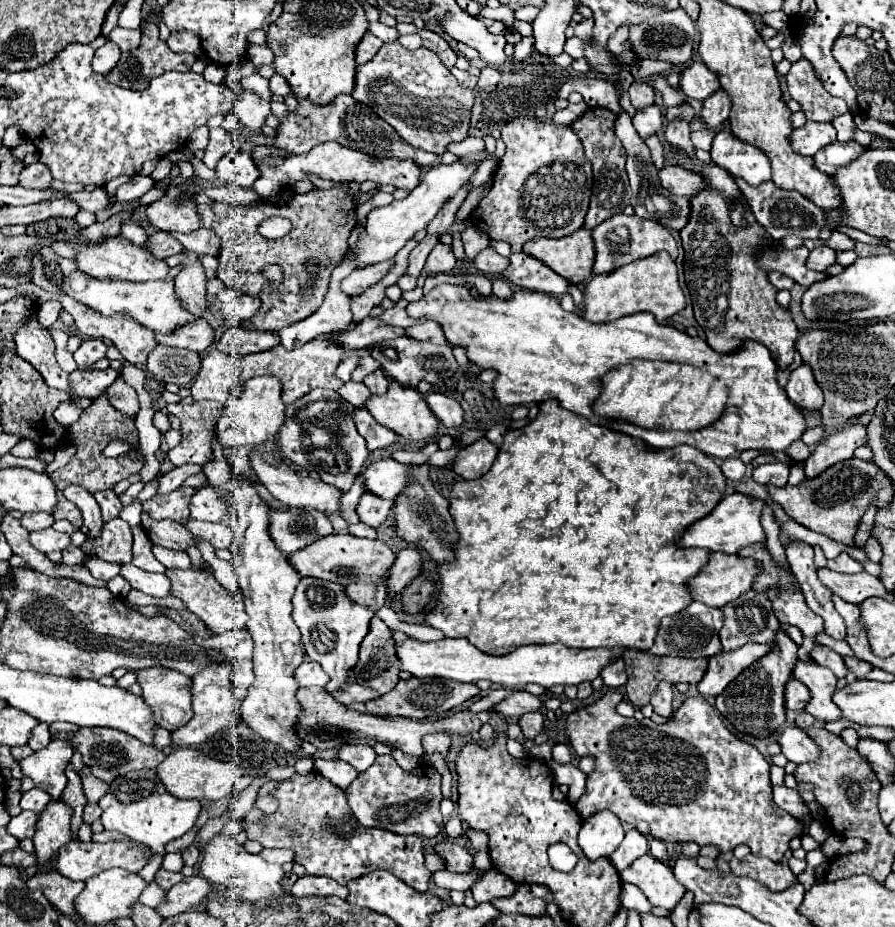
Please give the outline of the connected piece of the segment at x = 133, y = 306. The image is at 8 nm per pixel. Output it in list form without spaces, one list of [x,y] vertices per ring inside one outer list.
[[[71,272],[63,278],[61,290],[77,300],[79,304],[103,314],[103,316],[115,316],[123,314],[135,320],[137,324],[149,328],[155,334],[171,334],[177,328],[197,320],[195,314],[183,308],[181,298],[177,298],[173,290],[173,272],[165,276],[165,280],[147,280],[147,282],[127,282],[127,280],[111,280],[111,278],[93,278],[85,272]]]

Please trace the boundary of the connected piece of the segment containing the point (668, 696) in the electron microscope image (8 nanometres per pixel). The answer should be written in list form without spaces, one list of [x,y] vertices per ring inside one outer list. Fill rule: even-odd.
[[[659,684],[659,688],[653,692],[649,704],[653,706],[655,714],[659,714],[663,718],[669,718],[673,714],[671,700],[673,700],[673,686],[671,684]]]

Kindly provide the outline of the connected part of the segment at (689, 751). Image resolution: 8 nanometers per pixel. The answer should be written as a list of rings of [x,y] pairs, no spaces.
[[[609,690],[597,702],[569,714],[567,718],[565,732],[575,754],[579,758],[595,758],[595,770],[587,776],[585,794],[575,804],[579,816],[589,818],[597,812],[611,810],[621,822],[627,824],[645,820],[651,836],[663,842],[693,840],[699,846],[713,844],[721,852],[733,850],[739,844],[747,844],[751,854],[779,862],[789,850],[789,840],[803,832],[803,824],[791,814],[783,812],[771,800],[769,764],[757,752],[757,748],[737,740],[703,696],[687,698],[671,716],[673,720],[667,720],[665,724],[655,724],[649,718],[639,722],[635,718],[619,716],[615,708],[621,700],[621,692]]]

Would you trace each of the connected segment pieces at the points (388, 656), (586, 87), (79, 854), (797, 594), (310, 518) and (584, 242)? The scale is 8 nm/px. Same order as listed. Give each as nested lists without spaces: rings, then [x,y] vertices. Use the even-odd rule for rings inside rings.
[[[375,616],[369,634],[361,642],[359,660],[353,666],[353,680],[361,686],[375,688],[379,696],[391,692],[399,682],[399,662],[395,660],[391,638],[387,624]]]
[[[601,76],[571,78],[567,84],[563,84],[563,88],[560,88],[559,98],[567,98],[571,92],[583,94],[587,106],[591,106],[591,108],[601,106],[601,108],[615,112],[617,116],[623,112],[619,106],[619,92],[617,92],[615,84],[607,78],[601,78]]]
[[[71,840],[69,844],[65,844],[59,852],[57,852],[57,860],[55,860],[55,868],[59,874],[71,878],[71,880],[87,880],[87,876],[95,876],[99,872],[103,872],[105,868],[125,868],[129,872],[139,872],[145,864],[147,864],[147,856],[143,852],[143,848],[137,842],[81,842],[81,840]]]
[[[765,540],[759,542],[759,544],[751,544],[751,546],[747,546],[747,548],[741,548],[741,550],[737,552],[737,556],[739,556],[739,558],[753,558],[753,560],[759,564],[759,574],[755,576],[755,582],[753,582],[751,588],[753,588],[755,592],[767,592],[767,596],[769,596],[769,600],[771,600],[771,604],[773,604],[775,616],[779,618],[779,622],[781,622],[783,626],[797,626],[797,628],[803,632],[805,640],[803,640],[803,644],[799,646],[799,656],[803,656],[803,660],[811,660],[811,656],[809,656],[811,644],[817,644],[817,642],[815,642],[815,634],[823,632],[823,620],[807,606],[807,602],[805,602],[805,598],[803,598],[803,592],[801,592],[797,580],[795,580],[791,568],[783,568],[777,560],[773,560],[773,556],[769,554],[769,550],[767,550],[767,546],[765,546]]]
[[[257,486],[257,488],[259,488],[261,500],[267,500],[271,508],[271,514],[269,514],[271,540],[283,554],[291,554],[335,532],[329,518],[323,512],[317,512],[313,508],[285,506],[273,496],[269,496],[269,492],[263,486]]]
[[[581,228],[565,238],[535,238],[523,244],[523,252],[541,260],[553,272],[573,284],[583,284],[591,278],[595,250],[587,228]]]

